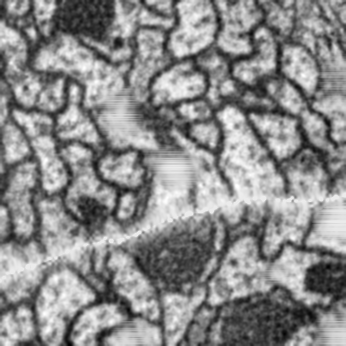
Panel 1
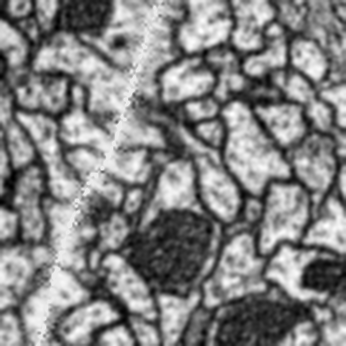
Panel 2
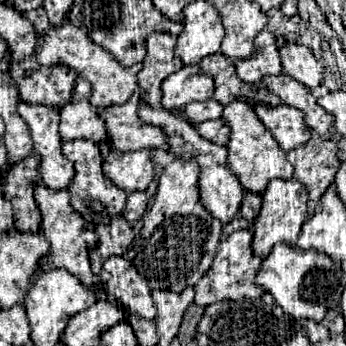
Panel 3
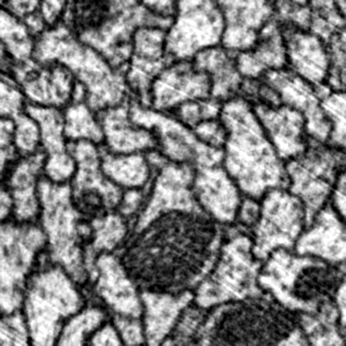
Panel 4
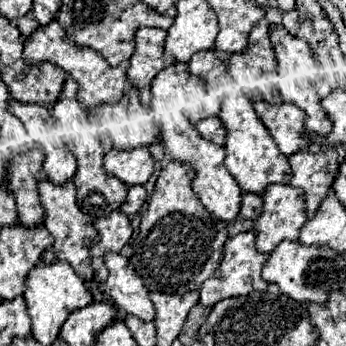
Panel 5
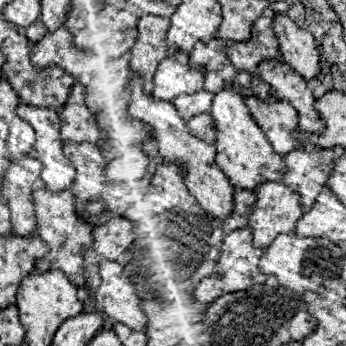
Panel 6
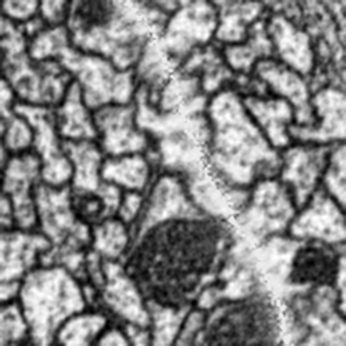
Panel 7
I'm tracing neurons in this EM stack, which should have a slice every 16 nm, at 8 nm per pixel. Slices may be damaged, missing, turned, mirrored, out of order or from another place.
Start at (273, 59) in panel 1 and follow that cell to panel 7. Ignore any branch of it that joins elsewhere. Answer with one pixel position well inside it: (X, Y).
(259, 46)

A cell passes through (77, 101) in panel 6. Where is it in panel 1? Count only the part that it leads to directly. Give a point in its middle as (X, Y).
(72, 125)

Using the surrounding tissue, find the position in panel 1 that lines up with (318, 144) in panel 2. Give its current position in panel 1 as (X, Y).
(311, 158)

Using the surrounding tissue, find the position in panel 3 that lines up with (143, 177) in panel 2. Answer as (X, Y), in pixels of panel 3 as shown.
(145, 180)

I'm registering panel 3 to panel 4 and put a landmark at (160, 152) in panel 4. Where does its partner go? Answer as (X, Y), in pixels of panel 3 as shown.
(165, 150)

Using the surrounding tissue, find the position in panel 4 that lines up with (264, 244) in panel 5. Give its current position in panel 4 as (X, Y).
(260, 250)

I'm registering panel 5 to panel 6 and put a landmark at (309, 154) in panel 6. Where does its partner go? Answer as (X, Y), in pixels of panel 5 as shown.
(313, 154)

